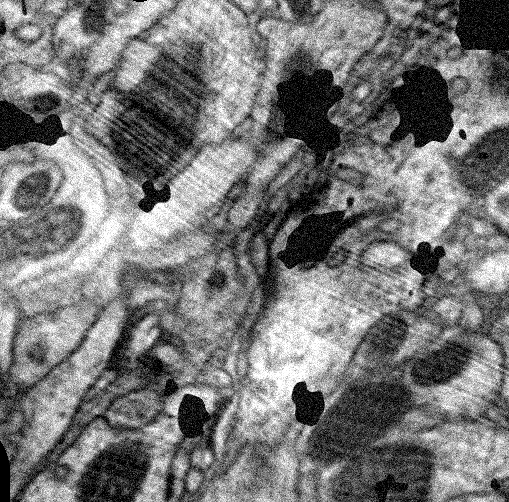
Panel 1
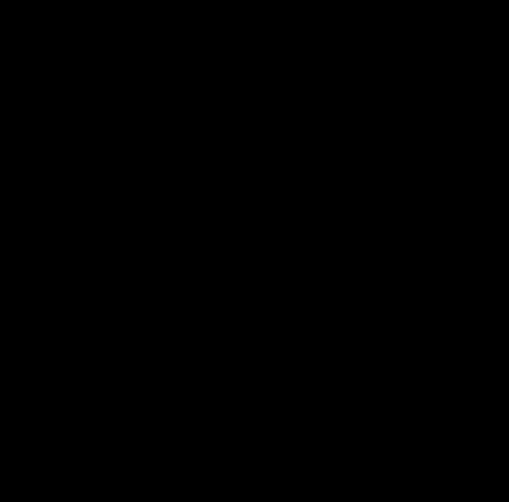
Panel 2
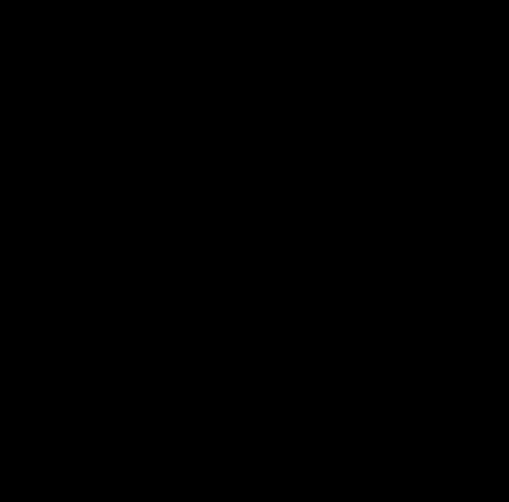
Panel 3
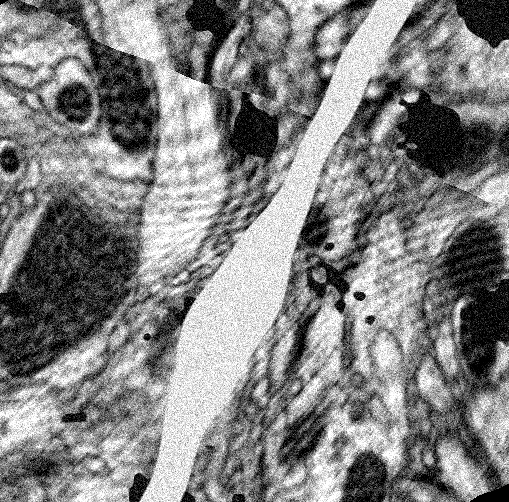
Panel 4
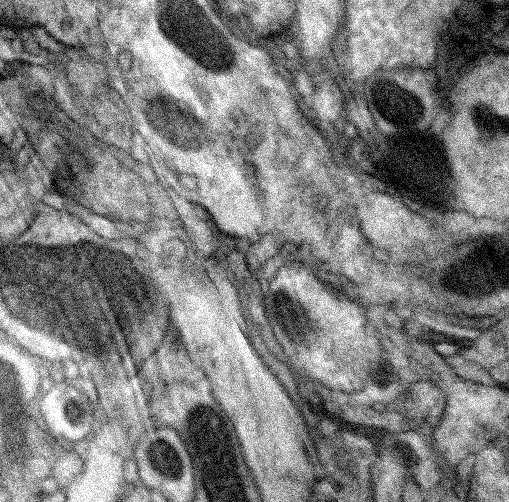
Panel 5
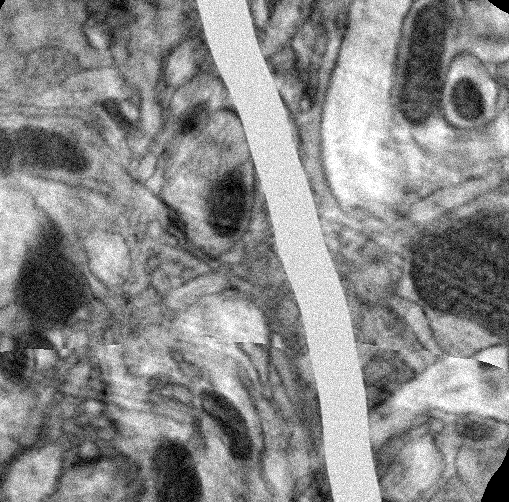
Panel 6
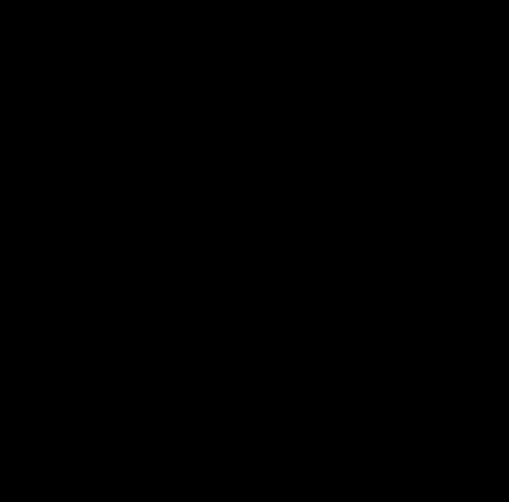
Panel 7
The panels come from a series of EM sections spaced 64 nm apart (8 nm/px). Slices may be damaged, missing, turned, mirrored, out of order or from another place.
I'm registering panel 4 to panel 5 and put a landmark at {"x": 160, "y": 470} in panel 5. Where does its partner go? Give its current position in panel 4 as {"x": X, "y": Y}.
{"x": 64, "y": 95}

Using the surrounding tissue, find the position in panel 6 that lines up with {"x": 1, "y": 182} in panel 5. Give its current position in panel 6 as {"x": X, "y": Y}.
{"x": 456, "y": 401}

